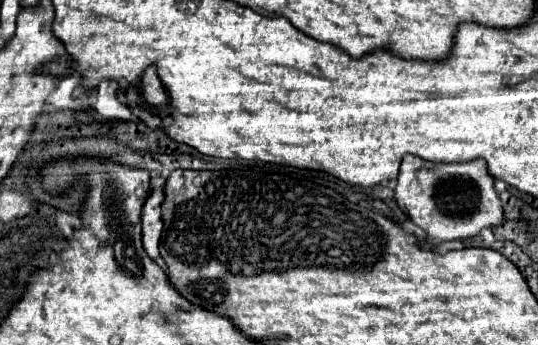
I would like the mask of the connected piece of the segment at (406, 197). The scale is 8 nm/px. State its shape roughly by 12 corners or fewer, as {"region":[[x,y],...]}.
{"region":[[405,156],[395,200],[433,244],[503,224],[485,162]]}

